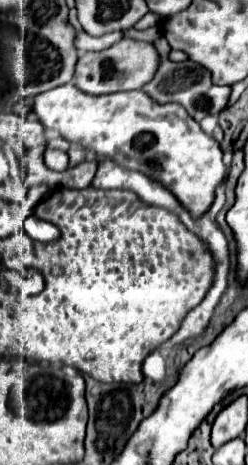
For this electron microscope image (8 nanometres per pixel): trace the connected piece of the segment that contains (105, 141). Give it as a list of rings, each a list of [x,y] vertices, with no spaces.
[[[64,84],[64,88],[54,88],[50,92],[44,92],[42,96],[36,96],[32,108],[44,128],[56,130],[68,142],[78,142],[98,156],[118,160],[124,168],[138,170],[154,180],[162,180],[162,184],[170,188],[170,192],[194,216],[206,212],[214,202],[214,190],[226,172],[226,166],[222,162],[222,150],[212,136],[206,136],[202,132],[200,124],[194,122],[180,104],[156,104],[142,90],[90,96],[80,92],[74,84]]]

